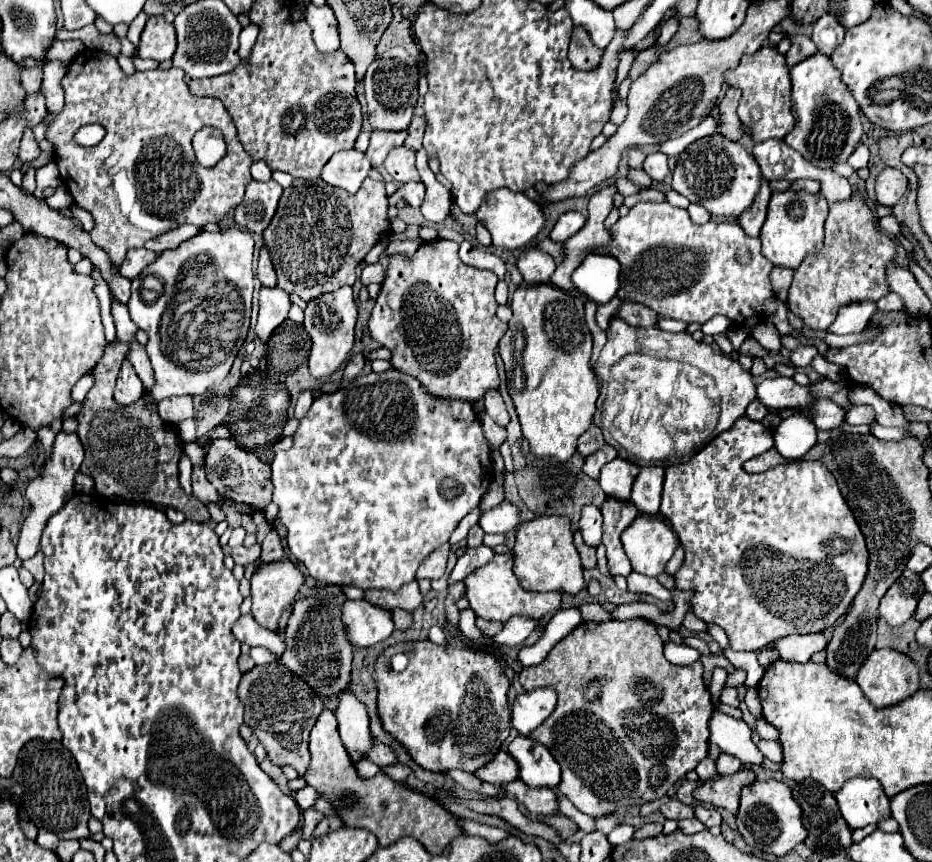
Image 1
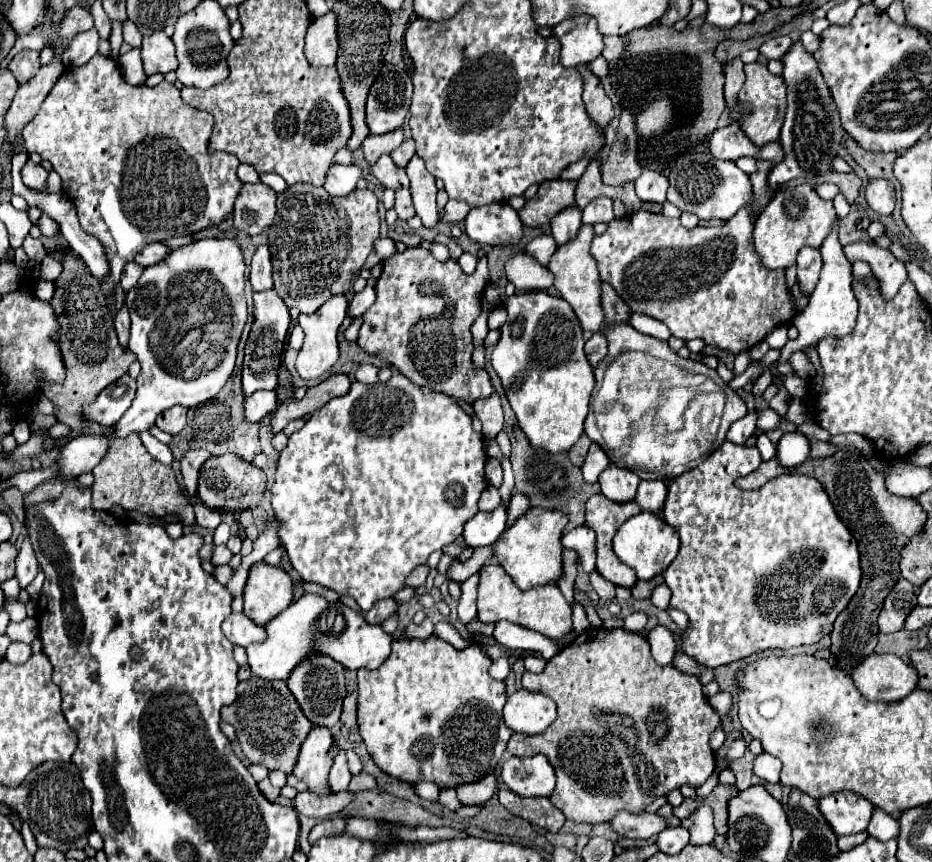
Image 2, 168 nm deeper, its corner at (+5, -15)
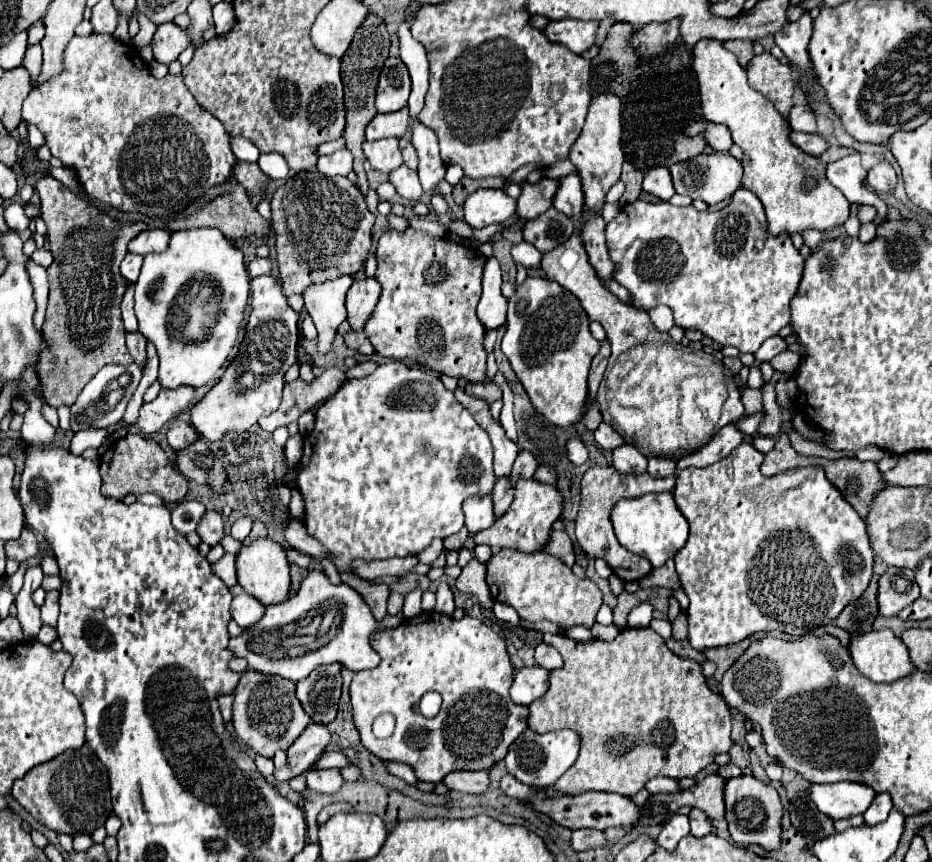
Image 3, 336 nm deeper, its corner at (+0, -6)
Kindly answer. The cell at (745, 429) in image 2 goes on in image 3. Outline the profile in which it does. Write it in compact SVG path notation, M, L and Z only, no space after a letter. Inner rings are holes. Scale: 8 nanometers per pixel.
M727 424L709 440L709 446L703 446L701 450L697 450L697 454L689 454L689 458L679 458L677 468L683 470L687 466L709 466L729 456L731 450L735 450L735 446L741 442L743 442L743 432L739 432L735 424Z

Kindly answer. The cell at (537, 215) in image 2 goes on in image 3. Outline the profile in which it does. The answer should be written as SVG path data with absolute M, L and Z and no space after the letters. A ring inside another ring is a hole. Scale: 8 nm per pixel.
M541 178L537 184L521 182L521 196L517 198L515 214L523 220L531 220L537 218L541 212L549 210L557 192L557 184L557 180L549 178Z

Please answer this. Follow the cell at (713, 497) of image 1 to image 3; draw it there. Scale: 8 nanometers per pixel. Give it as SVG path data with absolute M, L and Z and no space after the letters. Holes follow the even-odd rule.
M743 442L739 444L727 458L707 466L707 468L685 468L677 474L677 486L675 486L675 500L683 516L689 520L691 532L687 544L679 550L675 556L675 566L681 578L681 588L689 596L691 604L687 610L689 616L689 642L697 650L705 648L717 648L717 646L729 646L735 642L741 642L743 638L751 636L753 632L761 630L779 630L785 634L791 634L793 638L801 638L809 632L813 632L819 626L827 626L831 620L837 618L837 614L849 604L855 602L869 586L873 576L873 564L875 554L869 546L869 536L865 530L865 520L841 498L841 492L827 480L821 466L809 466L809 468L795 468L789 472L781 472L775 476L763 476L759 466L763 462L763 454L757 452L751 444Z

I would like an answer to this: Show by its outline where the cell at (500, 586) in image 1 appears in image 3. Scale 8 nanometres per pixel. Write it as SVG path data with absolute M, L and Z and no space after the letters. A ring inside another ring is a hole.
M513 548L495 552L487 562L487 584L497 602L513 606L527 622L551 620L565 628L575 624L591 628L597 610L603 604L603 594L595 582L589 578L577 578L569 566L543 550L537 554L519 554L519 550Z

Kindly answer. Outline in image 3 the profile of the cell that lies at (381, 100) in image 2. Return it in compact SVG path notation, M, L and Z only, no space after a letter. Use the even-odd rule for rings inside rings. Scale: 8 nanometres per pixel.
M387 58L379 76L377 100L375 106L379 112L395 112L407 106L407 98L411 92L411 80L407 66L399 58Z

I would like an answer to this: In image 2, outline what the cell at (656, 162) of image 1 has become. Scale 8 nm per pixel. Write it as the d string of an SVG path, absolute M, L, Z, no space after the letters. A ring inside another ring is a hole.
M644 169L642 175L634 181L636 185L636 195L642 201L652 201L652 203L664 203L666 201L666 189L668 189L668 179L656 171Z

